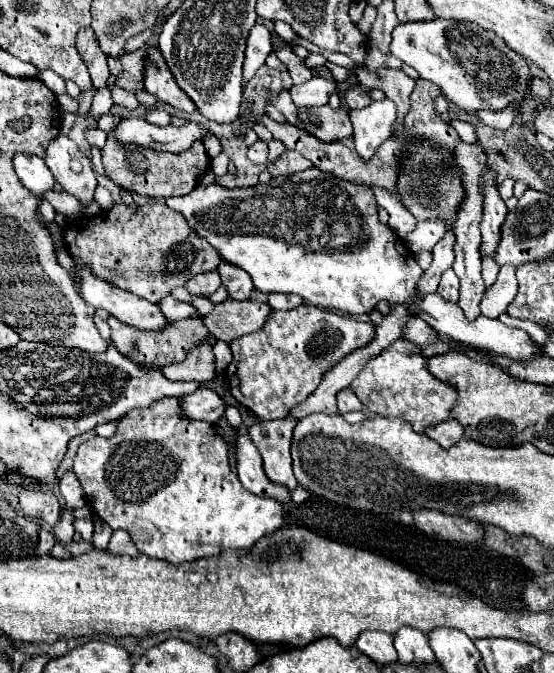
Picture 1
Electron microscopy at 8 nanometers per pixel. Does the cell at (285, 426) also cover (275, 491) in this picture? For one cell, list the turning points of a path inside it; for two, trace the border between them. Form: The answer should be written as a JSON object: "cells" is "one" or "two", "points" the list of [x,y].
{"cells":"two","points":[[246,428],[252,443],[258,448],[263,459],[265,474],[274,483],[288,487],[291,492]]}

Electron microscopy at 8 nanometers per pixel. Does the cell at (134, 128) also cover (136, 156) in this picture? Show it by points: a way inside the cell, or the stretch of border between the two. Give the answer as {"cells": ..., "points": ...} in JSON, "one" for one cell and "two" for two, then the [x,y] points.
{"cells":"two","points":[[111,135],[120,143],[133,143],[137,146],[151,147],[153,150],[175,154],[187,151],[197,140],[202,140]]}

